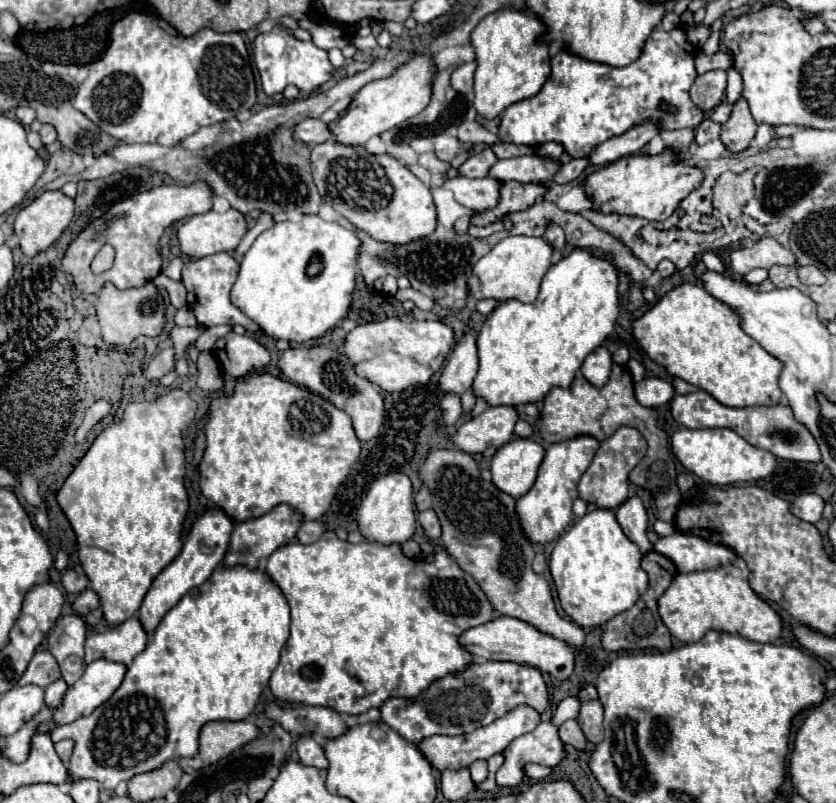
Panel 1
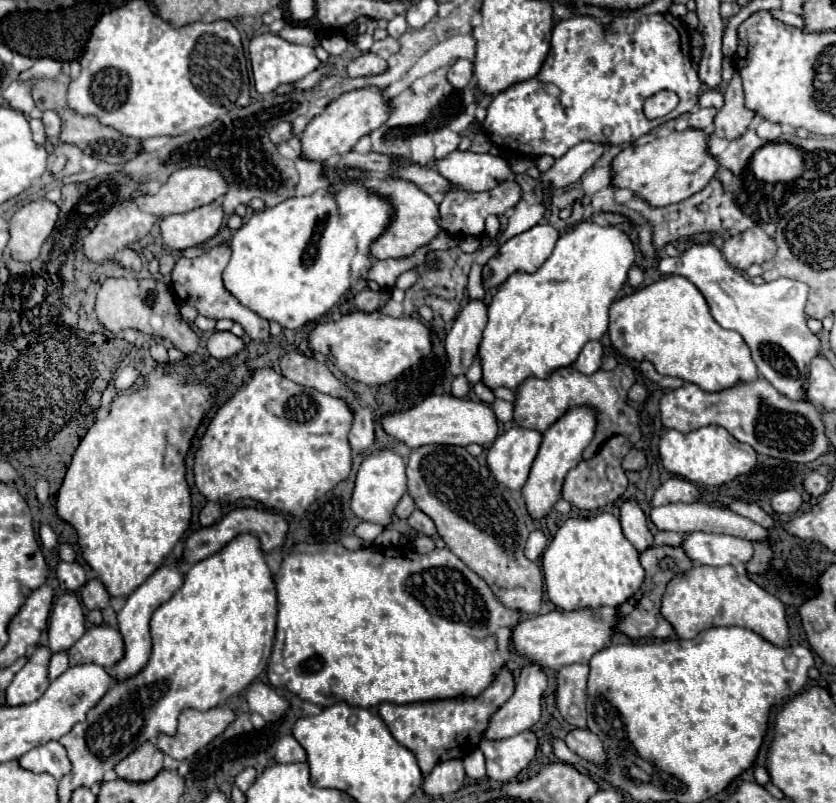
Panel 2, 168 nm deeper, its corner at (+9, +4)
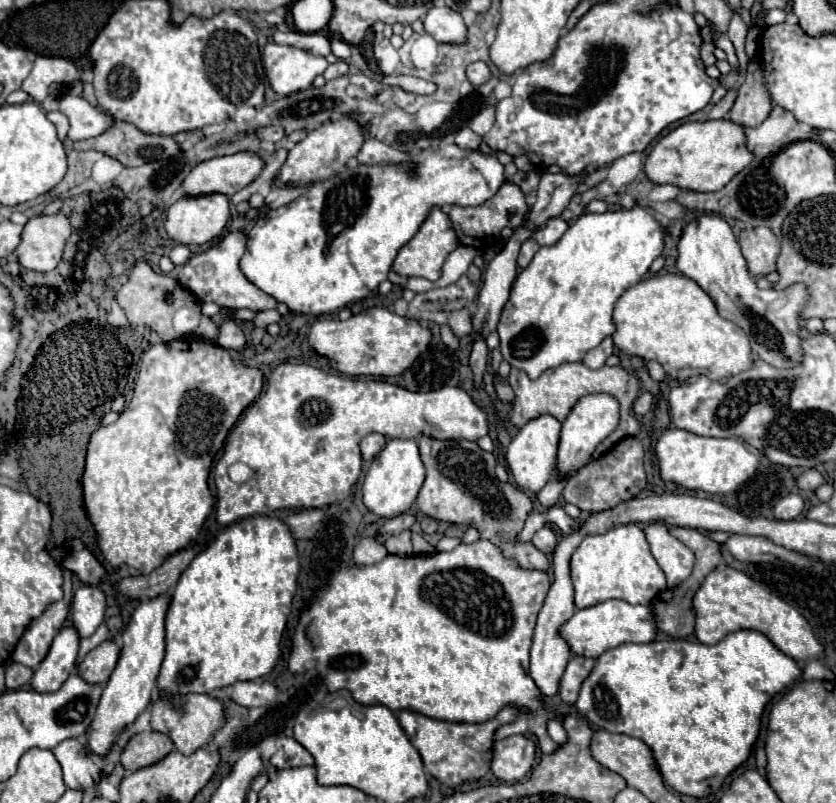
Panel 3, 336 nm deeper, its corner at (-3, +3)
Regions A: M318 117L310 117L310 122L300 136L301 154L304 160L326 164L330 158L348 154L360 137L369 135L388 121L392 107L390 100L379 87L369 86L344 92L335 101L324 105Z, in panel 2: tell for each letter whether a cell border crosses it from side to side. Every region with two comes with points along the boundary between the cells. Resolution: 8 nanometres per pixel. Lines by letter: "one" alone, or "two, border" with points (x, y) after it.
A: one

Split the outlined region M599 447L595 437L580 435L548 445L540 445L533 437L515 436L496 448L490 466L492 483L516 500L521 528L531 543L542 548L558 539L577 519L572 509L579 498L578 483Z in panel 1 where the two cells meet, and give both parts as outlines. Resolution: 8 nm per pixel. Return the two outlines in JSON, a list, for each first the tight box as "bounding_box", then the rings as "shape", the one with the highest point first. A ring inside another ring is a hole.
[{"bounding_box":[516,435,600,548],"shape":[[[580,435],[545,445],[546,452],[539,466],[535,484],[520,499],[516,499],[516,511],[526,539],[542,548],[552,542],[577,519],[573,514],[574,502],[579,498],[578,483],[592,463],[600,447],[600,441],[589,435]]]},{"bounding_box":[490,437,545,500],"shape":[[[513,437],[509,443],[505,443],[505,445],[496,448],[490,466],[490,473],[493,478],[492,483],[515,500],[520,499],[535,484],[538,469],[541,466],[541,462],[543,462],[545,452],[545,445],[540,445],[533,437]]]}]

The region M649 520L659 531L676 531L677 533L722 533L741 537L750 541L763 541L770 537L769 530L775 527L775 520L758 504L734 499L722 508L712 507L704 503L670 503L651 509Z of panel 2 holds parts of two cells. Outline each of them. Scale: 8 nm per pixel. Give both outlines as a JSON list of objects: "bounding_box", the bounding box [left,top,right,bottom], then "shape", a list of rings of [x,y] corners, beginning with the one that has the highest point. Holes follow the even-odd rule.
[{"bounding_box":[726,499,775,530],"shape":[[[734,499],[726,506],[727,509],[730,509],[733,513],[737,513],[737,515],[741,515],[741,517],[746,517],[747,519],[751,519],[751,521],[755,521],[756,524],[761,525],[761,527],[764,527],[766,530],[775,527],[775,520],[772,519],[772,516],[769,516],[760,505],[754,502],[744,502],[740,499]]]},{"bounding_box":[649,503,770,541],"shape":[[[670,503],[652,508],[649,517],[649,520],[656,528],[663,532],[676,531],[677,533],[687,534],[702,531],[706,533],[722,533],[750,541],[763,541],[763,539],[770,537],[769,530],[756,524],[755,521],[751,521],[751,519],[733,513],[733,511],[727,509],[726,505],[723,505],[722,508],[717,508],[704,503]]]}]

